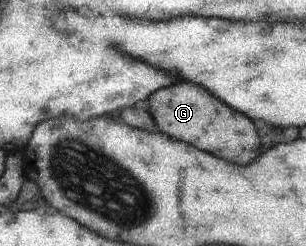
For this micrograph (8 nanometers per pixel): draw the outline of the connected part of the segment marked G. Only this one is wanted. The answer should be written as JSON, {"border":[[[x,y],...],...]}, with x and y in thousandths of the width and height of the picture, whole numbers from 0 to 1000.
{"border":[[[569,333],[569,350],[503,370],[480,411],[484,463],[503,480],[510,512],[562,561],[601,569],[654,610],[712,626],[712,642],[778,667],[804,667],[830,634],[856,626],[856,545],[843,545],[843,496],[830,496],[830,480],[804,480],[804,463],[778,463],[647,341]]]}

